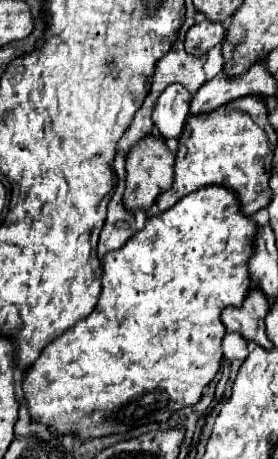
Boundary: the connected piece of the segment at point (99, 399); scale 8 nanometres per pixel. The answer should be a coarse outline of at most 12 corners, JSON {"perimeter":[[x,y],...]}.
{"perimeter":[[224,187],[102,261],[24,371],[78,441],[196,405],[256,225]]}

